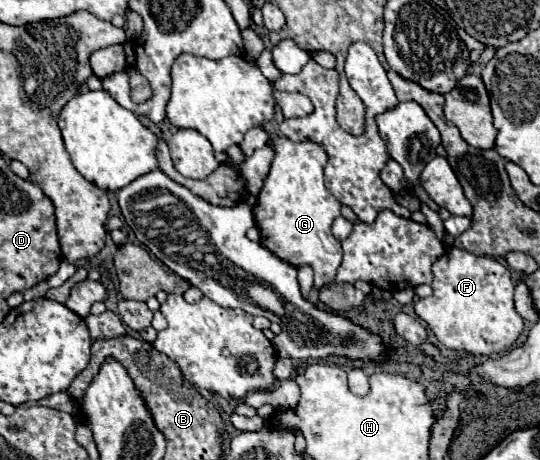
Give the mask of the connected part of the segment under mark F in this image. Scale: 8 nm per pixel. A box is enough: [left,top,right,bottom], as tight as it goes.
[416,247,524,355]

